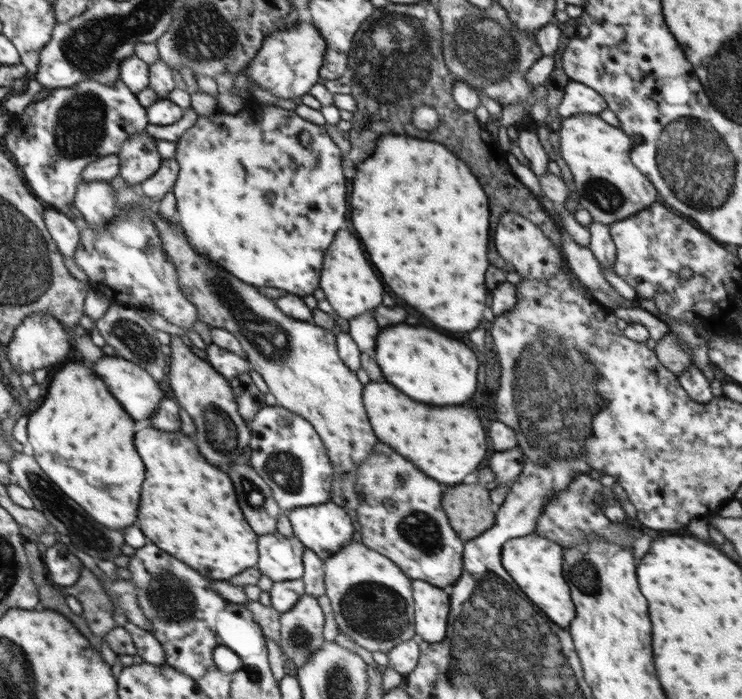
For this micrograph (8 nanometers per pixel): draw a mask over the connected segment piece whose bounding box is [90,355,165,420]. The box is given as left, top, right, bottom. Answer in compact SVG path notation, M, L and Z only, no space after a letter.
M104 355L98 362L90 363L94 366L96 374L106 382L114 398L124 406L124 410L134 418L134 420L146 420L152 418L158 410L162 399L165 398L159 382L138 364L131 360L126 360L118 355Z

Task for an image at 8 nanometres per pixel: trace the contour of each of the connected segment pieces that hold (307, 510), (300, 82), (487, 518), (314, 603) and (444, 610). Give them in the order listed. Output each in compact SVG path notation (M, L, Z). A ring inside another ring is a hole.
M331 500L314 506L297 506L289 510L287 517L293 528L293 535L305 545L305 548L315 552L323 561L328 560L343 546L346 546L355 535L350 516L341 506Z
M296 22L290 27L281 27L266 36L255 60L248 64L246 76L279 99L302 97L318 82L326 48L323 34L311 22Z
M458 484L443 492L441 505L445 510L449 523L464 541L472 540L491 526L494 526L496 506L490 500L489 490L480 484Z
M304 594L298 603L280 616L281 642L278 646L283 656L300 670L311 654L322 648L325 616L318 598Z
M411 580L411 583L415 603L416 636L419 640L429 643L441 642L448 629L449 590L421 580Z

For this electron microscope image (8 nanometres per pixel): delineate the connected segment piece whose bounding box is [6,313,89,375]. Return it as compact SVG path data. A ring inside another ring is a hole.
M36 313L24 320L15 330L12 340L6 343L9 361L18 370L19 375L23 372L32 373L40 368L50 368L60 364L68 352L74 346L73 338L88 336L89 331L80 325L80 330L68 330L67 327L54 318L50 313Z

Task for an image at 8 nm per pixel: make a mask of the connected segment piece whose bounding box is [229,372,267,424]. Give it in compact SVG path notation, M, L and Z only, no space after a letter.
M246 372L231 378L229 381L237 400L237 409L241 417L249 424L256 413L267 405L265 394L256 388L250 375Z

